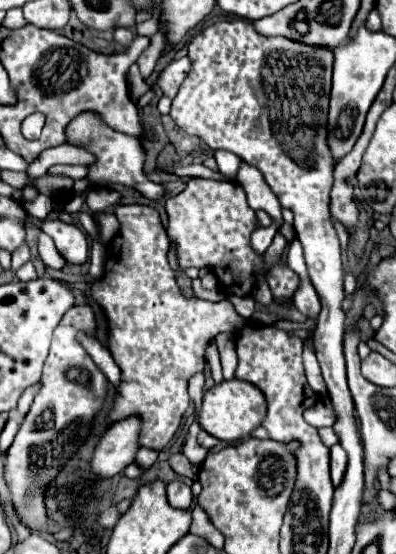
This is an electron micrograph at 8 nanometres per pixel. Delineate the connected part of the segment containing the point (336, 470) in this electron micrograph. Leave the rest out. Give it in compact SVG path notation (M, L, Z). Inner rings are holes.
M335 444L331 448L331 480L333 480L333 486L341 484L343 476L345 476L345 464L347 464L345 450L341 448L341 444Z

